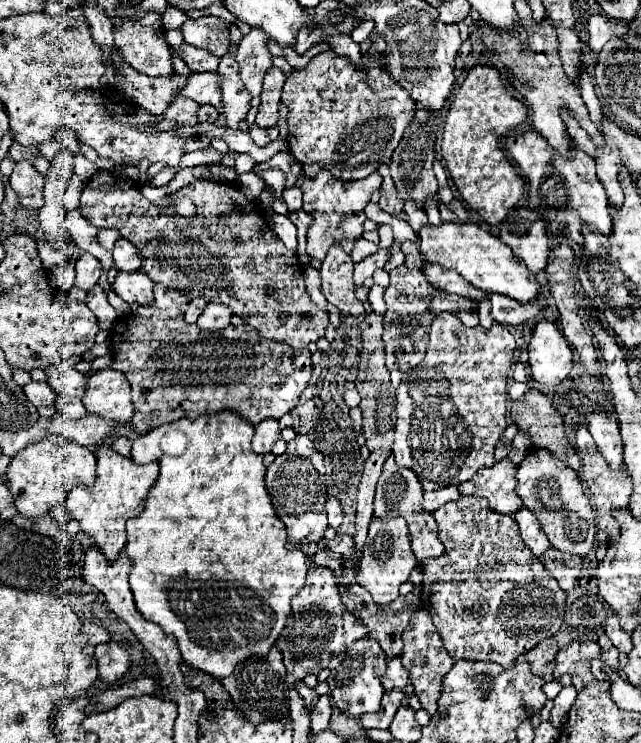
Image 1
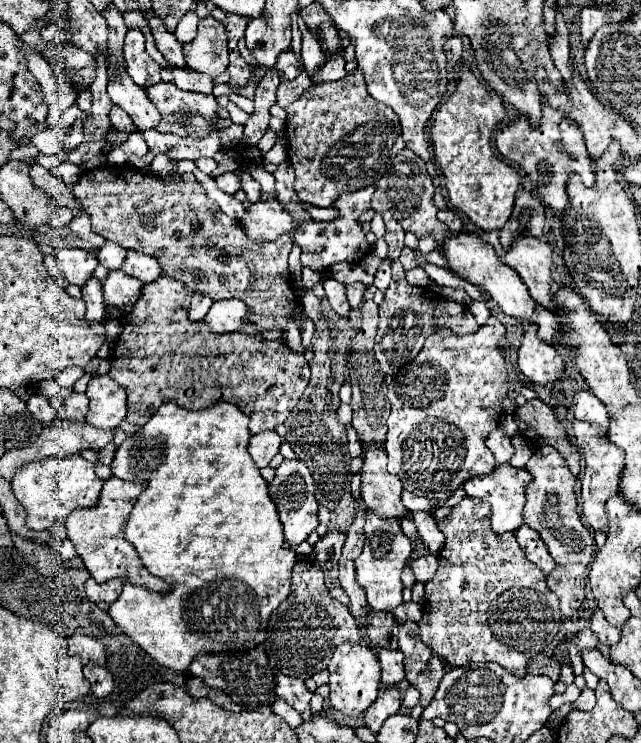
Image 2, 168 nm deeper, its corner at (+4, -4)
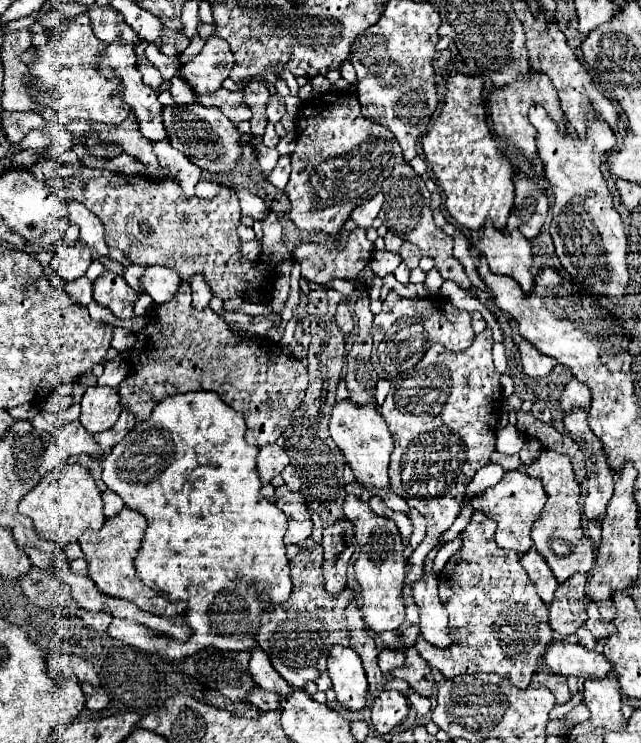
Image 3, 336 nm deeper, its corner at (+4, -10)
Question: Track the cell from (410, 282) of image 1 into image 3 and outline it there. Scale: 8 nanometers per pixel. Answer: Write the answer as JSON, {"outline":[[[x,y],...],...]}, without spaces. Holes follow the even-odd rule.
{"outline":[[[393,290],[383,302],[381,312],[373,320],[373,352],[371,362],[379,378],[391,380],[413,368],[431,344],[439,342],[451,352],[461,352],[473,344],[471,314],[455,308],[447,298],[401,298]]]}

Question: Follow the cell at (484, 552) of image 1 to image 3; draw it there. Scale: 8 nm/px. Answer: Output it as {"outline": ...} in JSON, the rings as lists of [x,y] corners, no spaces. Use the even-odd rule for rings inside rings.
{"outline":[[[473,512],[469,524],[461,532],[463,548],[456,554],[459,554],[459,561],[453,556],[447,563],[455,564],[453,566],[455,570],[445,568],[439,574],[439,598],[449,612],[449,636],[453,644],[447,648],[437,648],[431,646],[423,636],[419,636],[415,648],[431,664],[431,668],[439,670],[445,678],[455,678],[459,674],[475,674],[475,672],[495,672],[511,680],[517,688],[527,688],[531,684],[531,676],[539,664],[539,658],[547,652],[553,640],[553,630],[549,624],[549,608],[539,598],[533,582],[523,570],[519,562],[519,554],[515,554],[513,550],[499,548],[495,544],[493,534],[495,534],[495,522],[483,512]]]}

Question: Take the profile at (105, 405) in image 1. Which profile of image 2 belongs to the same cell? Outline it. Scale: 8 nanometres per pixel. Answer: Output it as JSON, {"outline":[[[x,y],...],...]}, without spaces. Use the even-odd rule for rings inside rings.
{"outline":[[[93,376],[87,384],[87,422],[95,428],[117,428],[127,412],[125,390],[109,376]]]}

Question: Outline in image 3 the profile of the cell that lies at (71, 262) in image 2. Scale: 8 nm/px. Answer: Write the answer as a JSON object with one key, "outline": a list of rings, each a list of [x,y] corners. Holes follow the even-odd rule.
{"outline":[[[61,246],[51,260],[51,268],[65,282],[71,282],[71,280],[85,276],[91,262],[93,262],[93,258],[91,258],[91,250],[87,246]]]}

